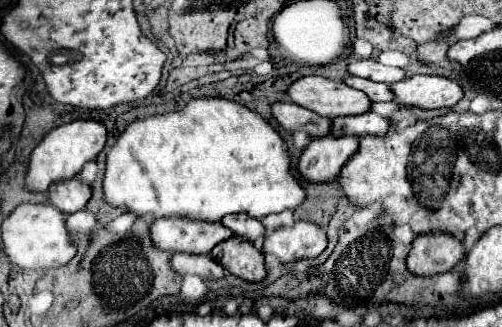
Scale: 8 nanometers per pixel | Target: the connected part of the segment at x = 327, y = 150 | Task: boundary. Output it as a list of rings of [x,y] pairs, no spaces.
[[[357,136],[315,138],[299,158],[299,174],[309,182],[329,182],[339,176],[347,160],[359,150]]]

